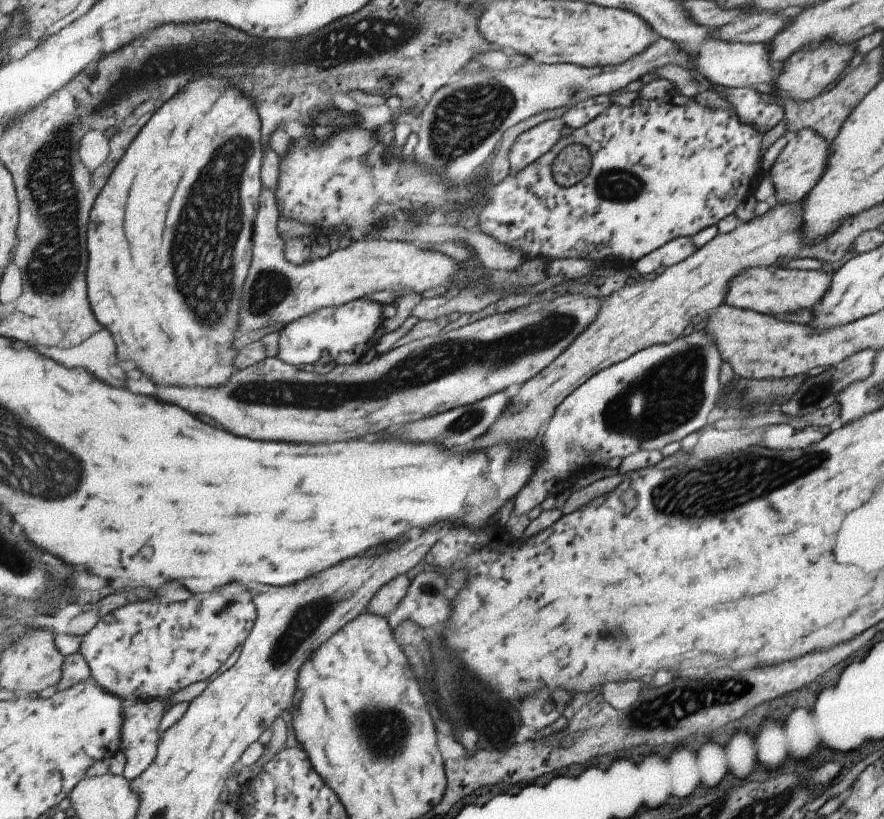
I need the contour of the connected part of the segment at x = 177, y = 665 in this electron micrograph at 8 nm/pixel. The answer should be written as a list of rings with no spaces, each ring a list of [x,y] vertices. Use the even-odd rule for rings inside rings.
[[[241,583],[230,584],[210,593],[193,593],[193,596],[188,598],[187,602],[179,601],[173,604],[157,604],[157,602],[153,604],[153,602],[150,603],[149,601],[131,603],[104,616],[99,621],[99,624],[97,624],[89,634],[86,634],[83,637],[80,653],[89,663],[92,678],[100,687],[103,687],[103,690],[106,690],[125,701],[169,698],[169,696],[173,696],[175,692],[179,692],[179,690],[183,690],[183,688],[187,688],[187,686],[191,686],[191,684],[195,684],[195,682],[207,680],[207,678],[211,678],[215,672],[219,672],[219,668],[229,660],[231,652],[237,650],[237,648],[239,648],[241,644],[244,644],[248,639],[248,636],[255,626],[257,617],[258,610],[254,603],[253,595],[251,594],[251,591]]]

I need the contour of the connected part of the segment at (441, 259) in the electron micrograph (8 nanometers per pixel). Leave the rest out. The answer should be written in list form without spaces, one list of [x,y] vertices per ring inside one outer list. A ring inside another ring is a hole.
[[[264,188],[254,224],[254,258],[244,286],[242,322],[238,334],[279,322],[289,324],[318,310],[366,298],[379,290],[395,293],[407,290],[422,295],[455,280],[464,282],[464,268],[461,270],[460,264],[451,256],[407,241],[375,238],[353,241],[344,249],[296,265],[287,260],[287,242],[278,227],[280,219],[276,192]]]

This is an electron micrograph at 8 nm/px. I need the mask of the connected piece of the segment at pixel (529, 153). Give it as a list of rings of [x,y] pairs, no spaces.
[[[562,118],[551,119],[518,135],[509,150],[510,168],[513,173],[523,170],[549,152],[561,138],[561,130],[565,125]]]

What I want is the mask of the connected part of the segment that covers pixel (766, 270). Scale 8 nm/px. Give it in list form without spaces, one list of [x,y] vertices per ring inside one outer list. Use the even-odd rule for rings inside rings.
[[[775,264],[767,267],[749,267],[738,272],[727,283],[723,303],[738,308],[780,317],[784,312],[794,310],[810,310],[823,296],[831,280],[831,274],[821,270],[789,270],[779,268]]]

